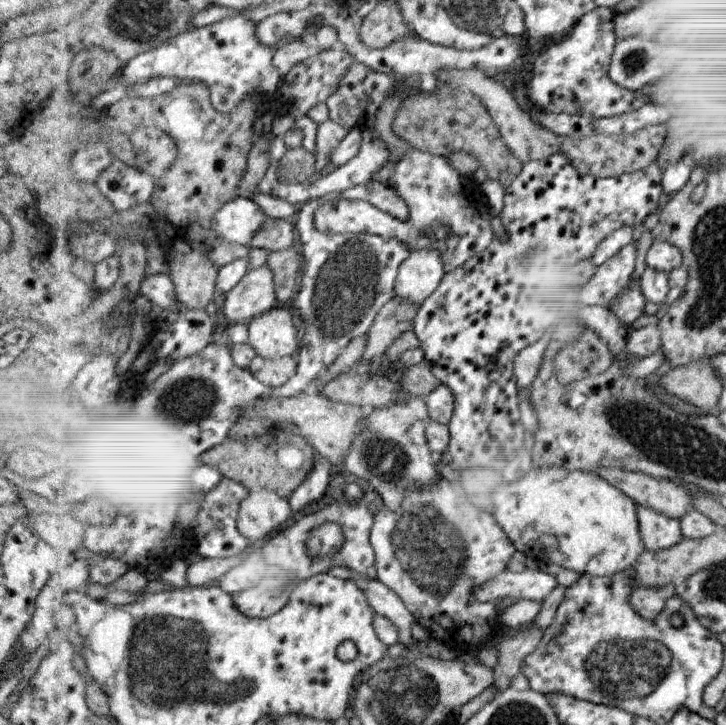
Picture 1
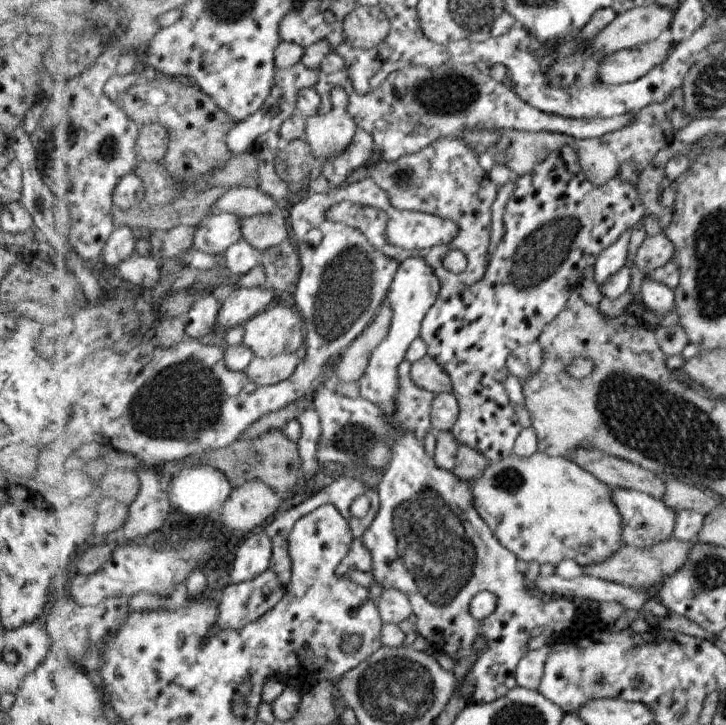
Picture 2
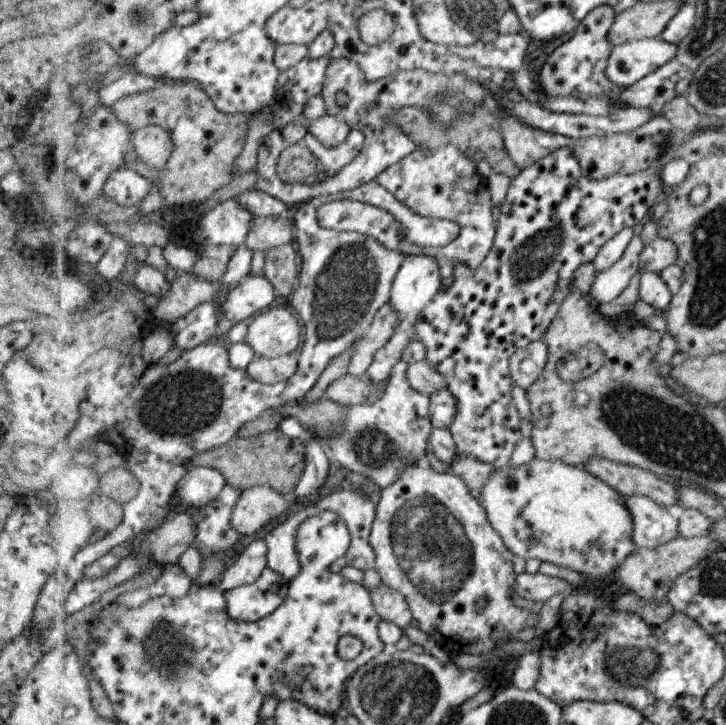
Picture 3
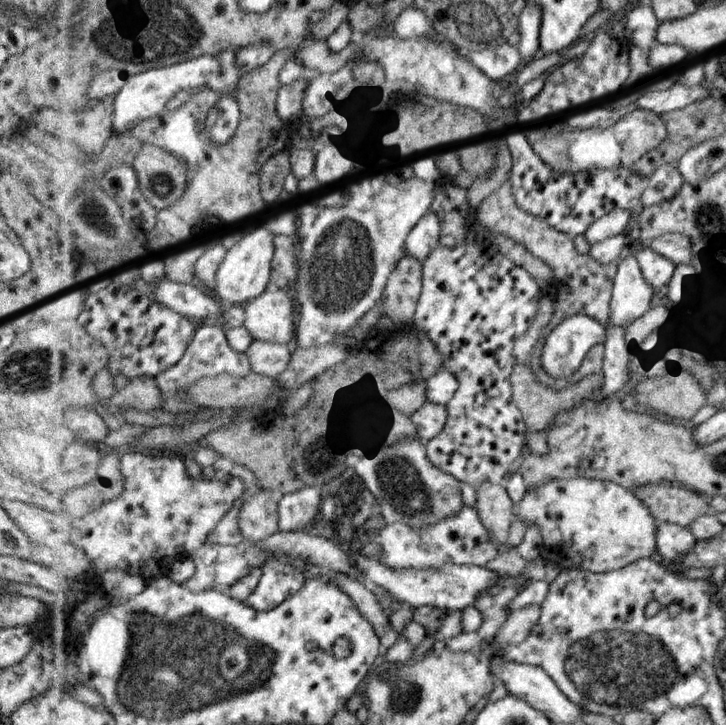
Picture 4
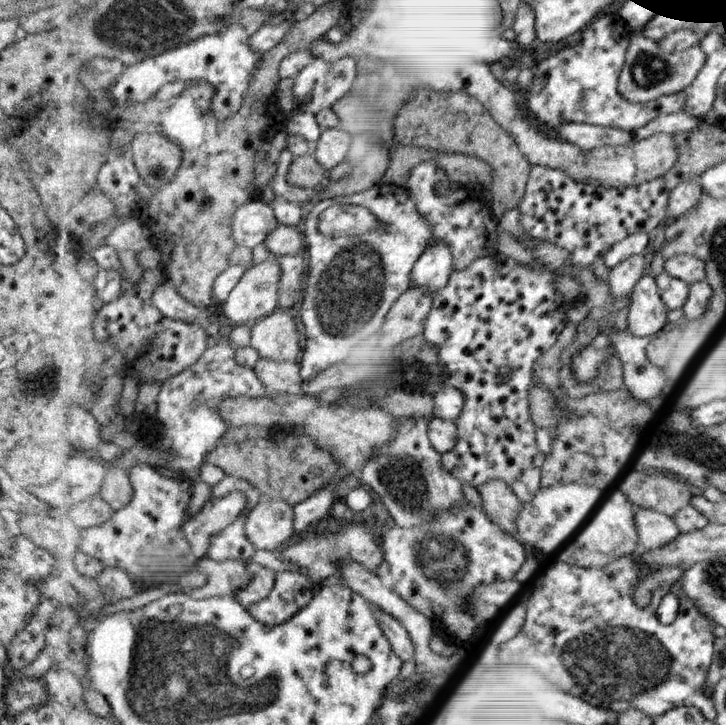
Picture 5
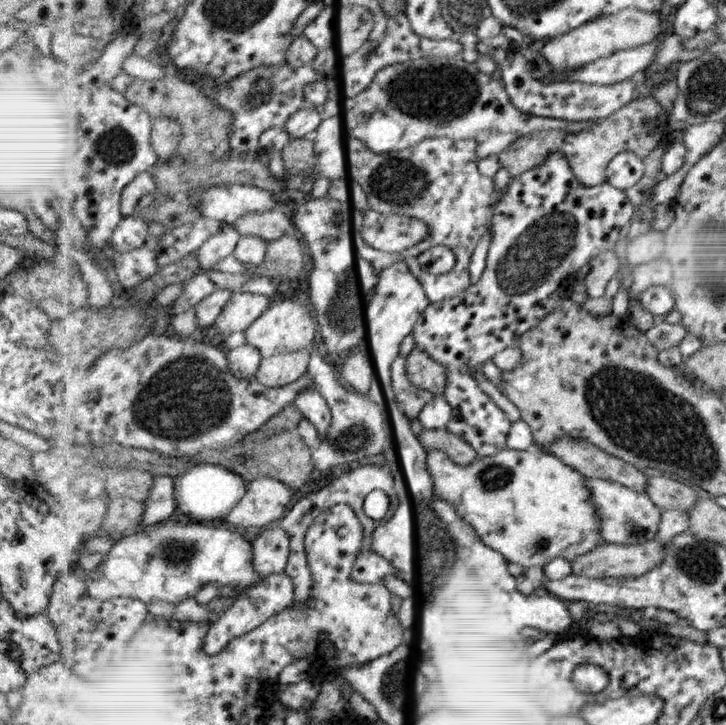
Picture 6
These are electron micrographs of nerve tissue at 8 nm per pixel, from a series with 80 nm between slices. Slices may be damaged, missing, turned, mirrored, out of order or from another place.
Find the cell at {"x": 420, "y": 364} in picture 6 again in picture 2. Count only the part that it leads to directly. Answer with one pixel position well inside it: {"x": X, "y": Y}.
{"x": 427, "y": 372}

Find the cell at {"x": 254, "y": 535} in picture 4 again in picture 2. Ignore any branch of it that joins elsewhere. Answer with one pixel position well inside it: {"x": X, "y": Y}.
{"x": 250, "y": 506}

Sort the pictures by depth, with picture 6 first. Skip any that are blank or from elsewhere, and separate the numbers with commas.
6, 2, 3, 1, 5, 4

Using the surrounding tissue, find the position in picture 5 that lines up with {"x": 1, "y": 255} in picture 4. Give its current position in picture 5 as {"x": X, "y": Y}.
{"x": 0, "y": 246}

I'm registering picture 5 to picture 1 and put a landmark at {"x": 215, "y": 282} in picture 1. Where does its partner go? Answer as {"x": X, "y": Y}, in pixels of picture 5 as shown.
{"x": 217, "y": 283}

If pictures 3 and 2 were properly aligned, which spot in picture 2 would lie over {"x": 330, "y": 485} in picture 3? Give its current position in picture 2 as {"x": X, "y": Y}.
{"x": 330, "y": 485}

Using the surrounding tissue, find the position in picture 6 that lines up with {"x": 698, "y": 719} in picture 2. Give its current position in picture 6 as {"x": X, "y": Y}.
{"x": 691, "y": 720}

